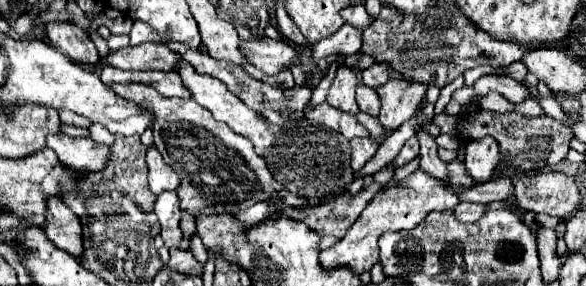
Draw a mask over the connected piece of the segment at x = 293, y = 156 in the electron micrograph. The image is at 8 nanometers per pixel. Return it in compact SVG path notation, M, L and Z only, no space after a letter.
M183 60L177 64L175 72L179 72L183 86L191 92L191 96L203 108L207 108L217 122L225 122L235 134L241 134L251 140L255 152L267 162L269 172L289 192L303 196L307 200L315 200L323 198L325 194L331 194L339 186L349 186L353 182L351 146L339 132L319 124L283 124L283 126L269 124L267 120L263 120L263 116L247 108L233 92L229 92L221 80L197 74L191 68L191 64Z

